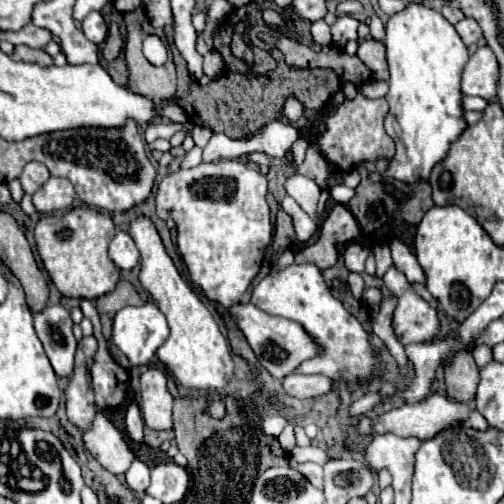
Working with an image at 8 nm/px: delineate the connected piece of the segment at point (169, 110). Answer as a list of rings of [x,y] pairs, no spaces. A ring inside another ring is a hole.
[[[165,106],[163,112],[161,112],[163,118],[171,120],[171,122],[185,122],[187,116],[185,116],[185,110],[179,108],[179,106]]]

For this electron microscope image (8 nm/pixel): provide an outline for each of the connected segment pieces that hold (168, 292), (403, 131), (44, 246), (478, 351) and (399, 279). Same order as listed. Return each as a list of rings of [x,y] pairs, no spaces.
[[[137,218],[129,232],[141,252],[141,274],[143,288],[155,298],[155,304],[169,322],[171,336],[157,350],[157,358],[165,364],[171,376],[185,388],[193,390],[221,390],[229,384],[233,374],[233,360],[217,322],[213,320],[207,306],[197,298],[191,286],[179,276],[173,260],[167,256],[163,242],[149,218]]]
[[[409,4],[405,12],[387,22],[387,62],[389,62],[389,112],[384,121],[387,134],[397,144],[397,154],[389,162],[387,174],[395,180],[415,184],[427,180],[433,166],[445,158],[467,122],[463,118],[461,74],[469,60],[467,46],[437,10]]]
[[[87,206],[43,216],[35,226],[39,258],[57,290],[69,298],[97,300],[101,294],[115,290],[115,284],[119,282],[119,270],[107,256],[107,248],[113,236],[115,224],[111,216]]]
[[[475,346],[471,354],[473,354],[473,358],[475,358],[475,362],[477,362],[479,368],[483,368],[485,364],[489,364],[493,360],[493,354],[491,354],[489,346]]]
[[[393,266],[385,272],[383,284],[389,292],[399,296],[399,304],[393,312],[393,330],[397,340],[401,340],[403,346],[433,340],[439,332],[439,318],[435,308],[417,296],[407,278]]]

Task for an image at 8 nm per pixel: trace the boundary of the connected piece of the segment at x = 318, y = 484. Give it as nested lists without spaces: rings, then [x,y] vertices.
[[[305,462],[305,464],[299,464],[297,470],[299,470],[315,488],[323,488],[323,468],[321,468],[319,464]]]

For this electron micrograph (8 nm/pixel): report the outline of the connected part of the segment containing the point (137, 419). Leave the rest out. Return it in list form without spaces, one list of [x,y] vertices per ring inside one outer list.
[[[135,398],[129,402],[127,414],[125,414],[125,428],[127,428],[127,434],[131,440],[143,442],[143,418],[141,418],[139,404]]]

